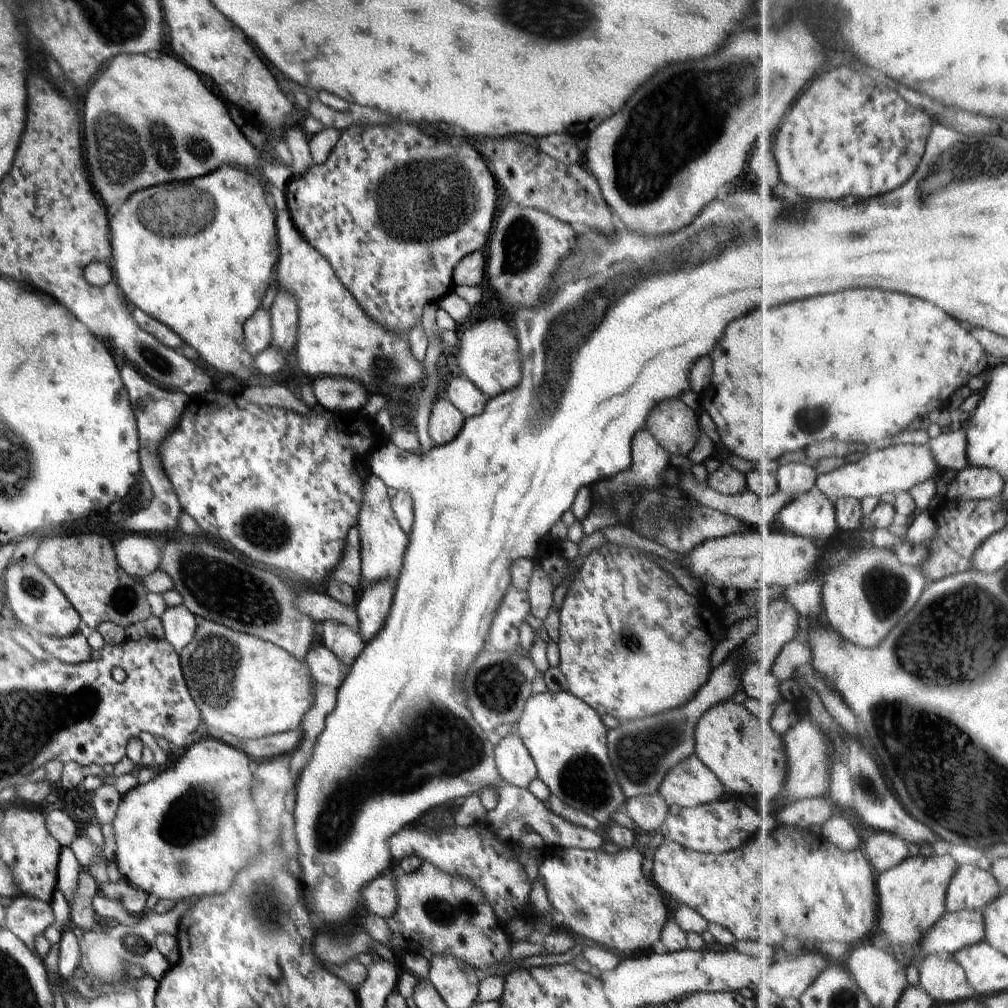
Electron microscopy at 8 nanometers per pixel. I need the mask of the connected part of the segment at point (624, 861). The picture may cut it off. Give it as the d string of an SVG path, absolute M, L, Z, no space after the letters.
M638 847L621 849L608 854L598 849L583 851L582 849L555 849L547 851L544 861L539 866L539 875L544 878L548 898L553 908L564 916L562 925L568 932L574 932L582 938L594 940L608 948L616 948L618 954L646 954L652 952L652 944L658 942L664 925L669 921L668 908L662 900L662 890L657 884L648 880L642 873L644 854Z

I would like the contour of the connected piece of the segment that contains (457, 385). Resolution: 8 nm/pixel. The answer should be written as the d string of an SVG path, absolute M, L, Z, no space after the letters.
M452 378L446 388L446 398L465 416L475 417L484 412L488 397L468 378Z

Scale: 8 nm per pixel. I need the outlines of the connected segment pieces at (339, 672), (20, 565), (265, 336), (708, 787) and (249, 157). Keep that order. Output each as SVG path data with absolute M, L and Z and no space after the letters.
M326 646L311 648L305 656L317 684L330 685L338 688L349 668Z
M32 559L13 560L3 573L6 598L12 610L11 618L16 618L36 632L54 638L64 638L84 629L83 620L73 604Z
M260 305L244 323L243 341L249 355L255 357L272 344L271 312Z
M696 756L680 761L662 781L659 795L671 807L695 807L727 795L718 777Z
M139 54L115 56L104 64L90 84L84 100L86 162L90 182L106 206L116 204L120 198L124 200L142 188L176 180L192 180L224 164L255 168L259 163L257 150L232 122L226 104L212 96L212 92L202 84L198 72L176 55L162 54L157 59Z

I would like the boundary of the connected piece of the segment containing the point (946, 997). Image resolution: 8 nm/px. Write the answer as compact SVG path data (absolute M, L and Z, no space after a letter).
M928 955L922 958L919 963L921 986L925 988L937 1005L947 1005L950 1003L959 1003L968 999L978 997L976 989L972 986L967 972L960 966L960 963L954 958L939 957Z

